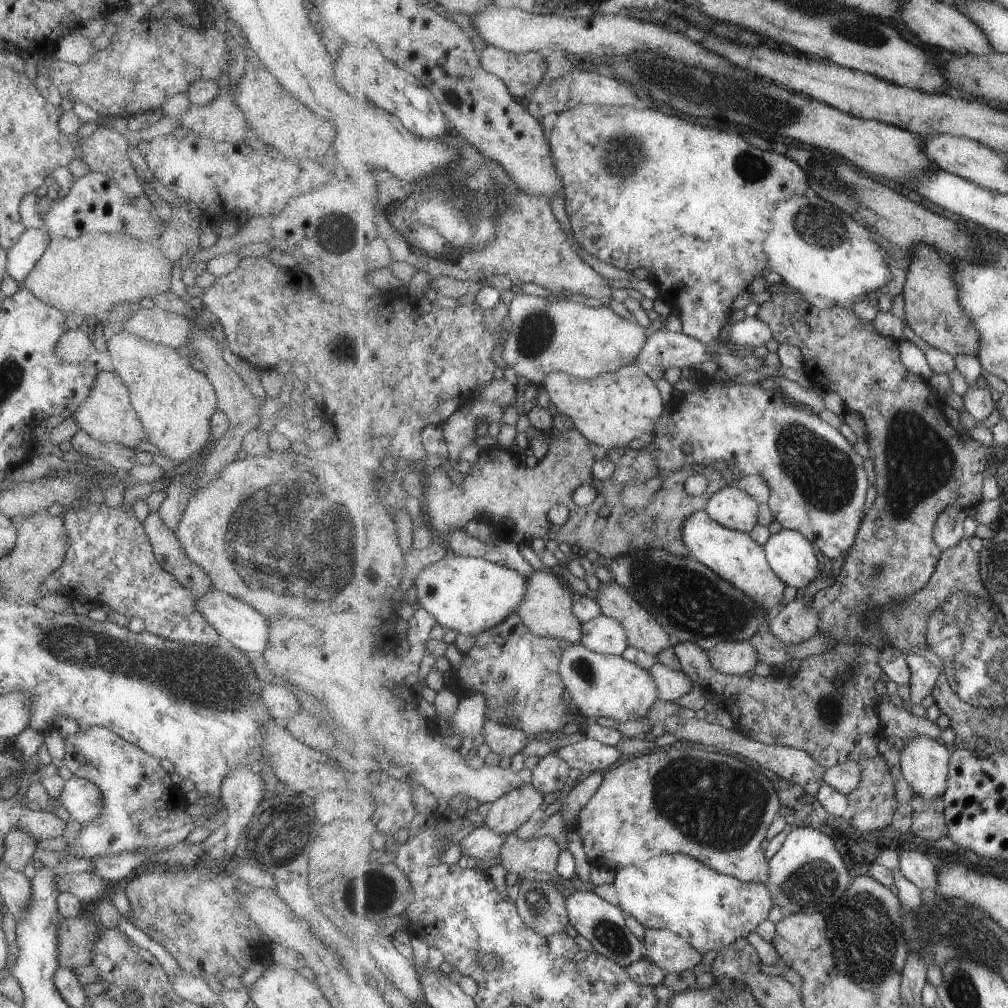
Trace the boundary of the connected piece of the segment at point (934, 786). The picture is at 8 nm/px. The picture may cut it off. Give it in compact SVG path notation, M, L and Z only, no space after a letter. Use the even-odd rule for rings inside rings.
M927 736L911 738L905 744L903 751L900 752L903 776L913 790L913 793L925 801L925 806L928 806L929 802L942 798L946 793L953 748L945 745L941 740L927 738Z

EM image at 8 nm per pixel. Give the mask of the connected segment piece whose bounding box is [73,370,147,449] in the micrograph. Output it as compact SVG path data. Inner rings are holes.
M99 370L97 372L85 402L80 402L79 406L73 410L73 417L83 432L102 443L120 444L125 448L134 449L139 442L147 440L147 434L130 404L129 393L114 371Z

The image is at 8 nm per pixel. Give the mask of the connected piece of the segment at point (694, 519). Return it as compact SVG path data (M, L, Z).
M706 510L687 518L687 522L683 524L683 542L687 544L687 550L692 557L717 572L721 578L726 578L727 582L731 582L751 598L755 598L759 604L763 604L767 614L764 628L769 628L770 619L784 607L781 601L786 583L771 568L765 548L755 542L750 534L721 526Z

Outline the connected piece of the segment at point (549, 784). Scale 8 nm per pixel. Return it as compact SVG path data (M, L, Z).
M553 753L539 759L534 766L531 783L543 794L549 794L561 790L574 774L571 764Z

